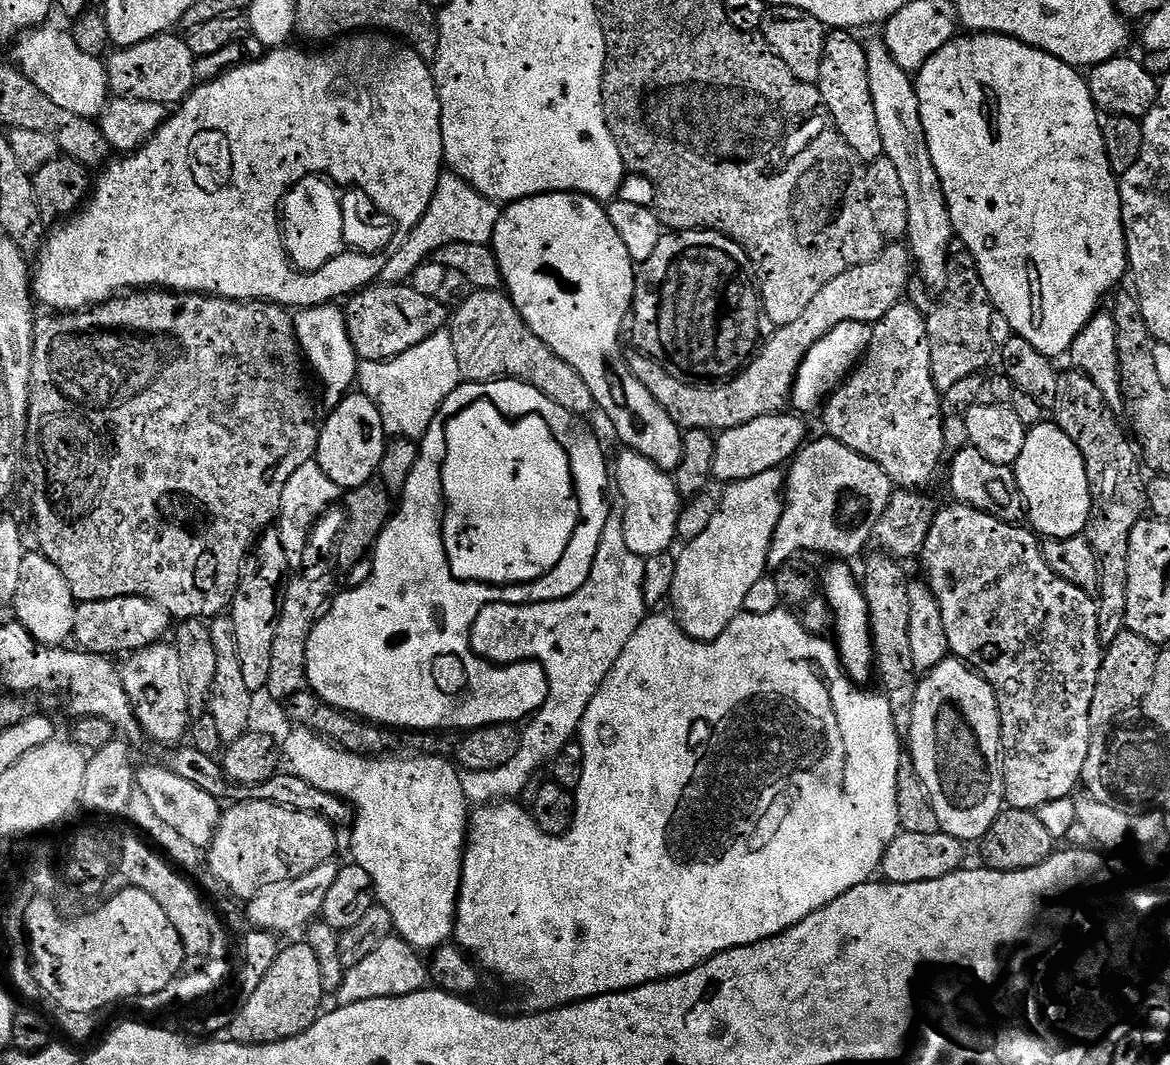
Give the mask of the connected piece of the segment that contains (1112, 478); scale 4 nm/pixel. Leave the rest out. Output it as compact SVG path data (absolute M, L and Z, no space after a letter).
M1075 370L1067 371L1061 371L1056 377L1056 400L1052 403L1050 412L1051 415L1056 415L1053 416L1054 423L1068 435L1070 442L1074 442L1074 446L1078 446L1086 466L1086 478L1092 495L1092 509L1083 535L1088 537L1090 546L1094 550L1094 558L1098 562L1098 582L1094 589L1098 597L1096 631L1101 645L1107 646L1112 644L1114 638L1126 628L1124 619L1126 618L1126 586L1130 570L1130 534L1146 512L1146 476L1140 473L1142 460L1125 425L1121 421L1121 425L1116 421L1117 413L1106 402L1106 398L1102 398L1102 390L1098 390L1098 386L1094 386L1094 382L1090 382L1090 378L1085 373Z

